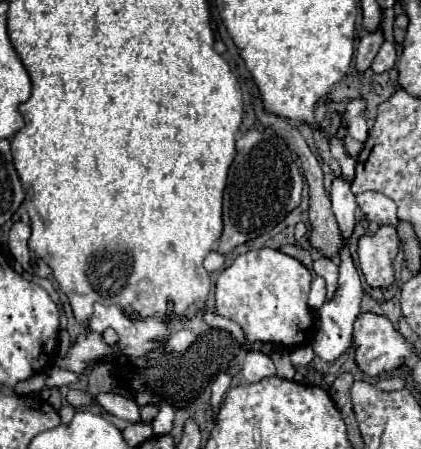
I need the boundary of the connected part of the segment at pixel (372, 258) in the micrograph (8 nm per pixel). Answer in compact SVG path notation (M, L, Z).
M380 226L380 230L374 236L370 236L370 234L360 236L358 260L360 260L360 270L370 288L386 290L394 284L394 258L398 256L398 252L400 252L400 238L398 238L398 232L394 226Z

